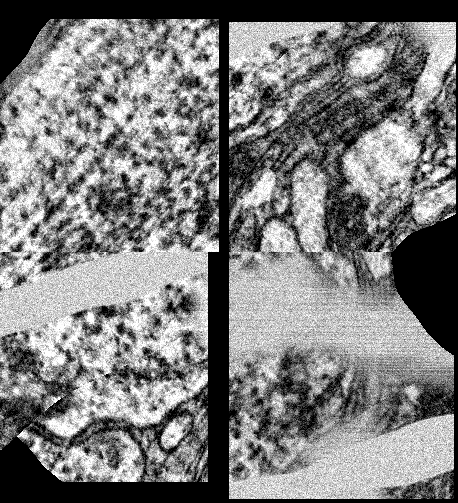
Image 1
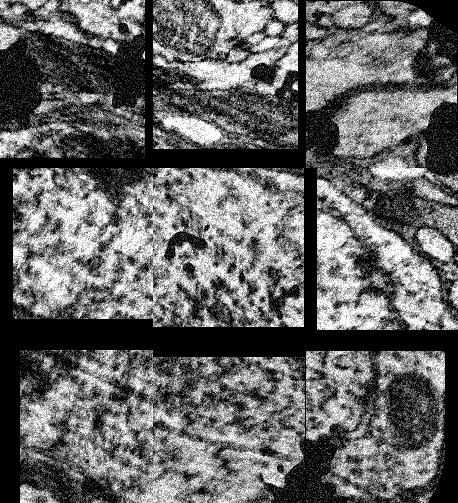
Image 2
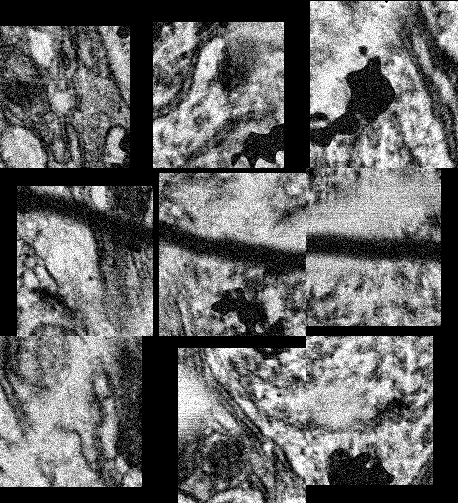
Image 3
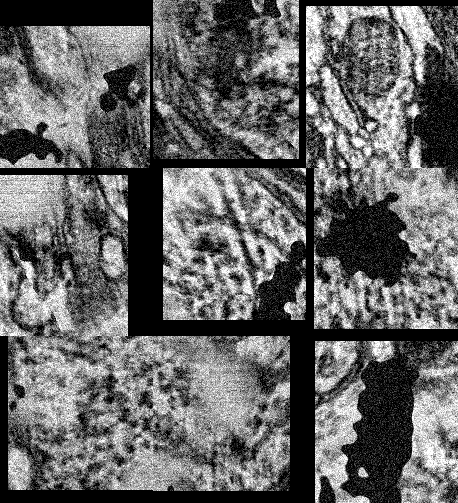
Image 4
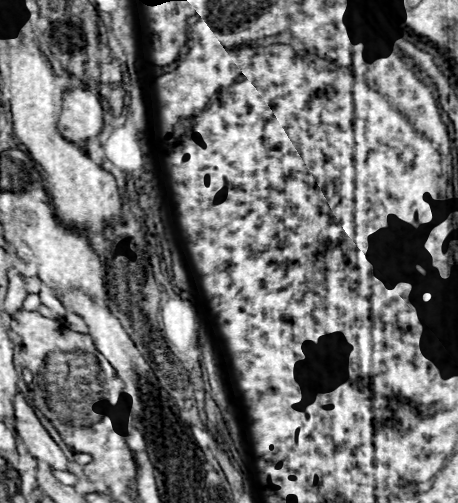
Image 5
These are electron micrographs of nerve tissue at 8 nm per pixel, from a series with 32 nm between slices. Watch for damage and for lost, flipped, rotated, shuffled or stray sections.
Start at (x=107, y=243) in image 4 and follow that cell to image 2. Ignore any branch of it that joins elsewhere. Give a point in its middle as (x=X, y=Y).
(x=434, y=245)

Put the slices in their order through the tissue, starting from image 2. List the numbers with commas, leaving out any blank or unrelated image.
2, 5, 4, 1, 3

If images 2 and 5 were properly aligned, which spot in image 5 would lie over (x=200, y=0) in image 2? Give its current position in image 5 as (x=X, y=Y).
(x=42, y=381)

